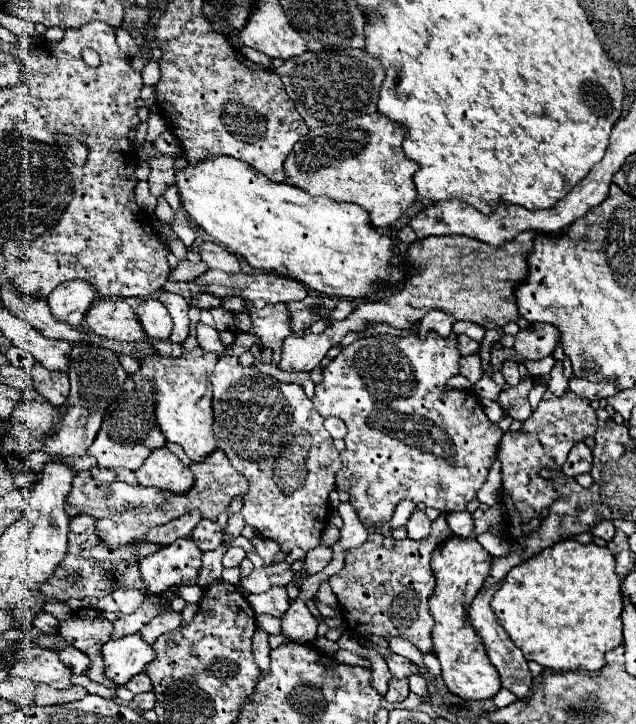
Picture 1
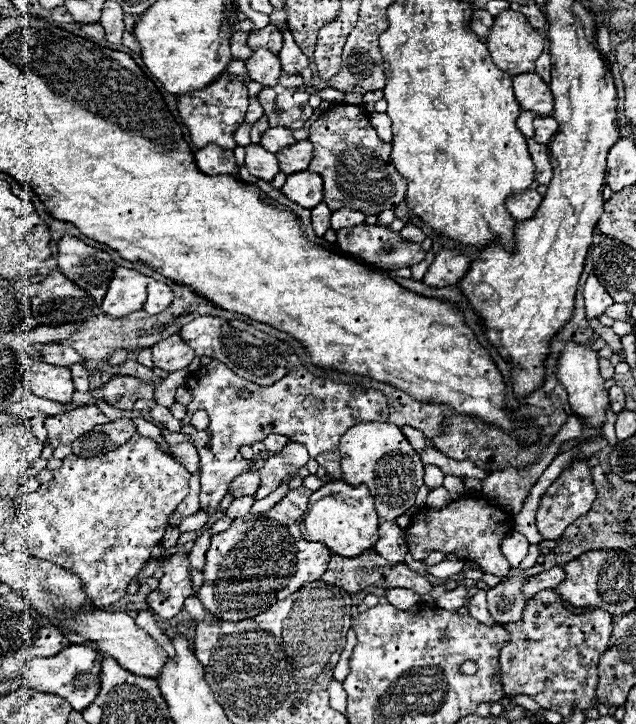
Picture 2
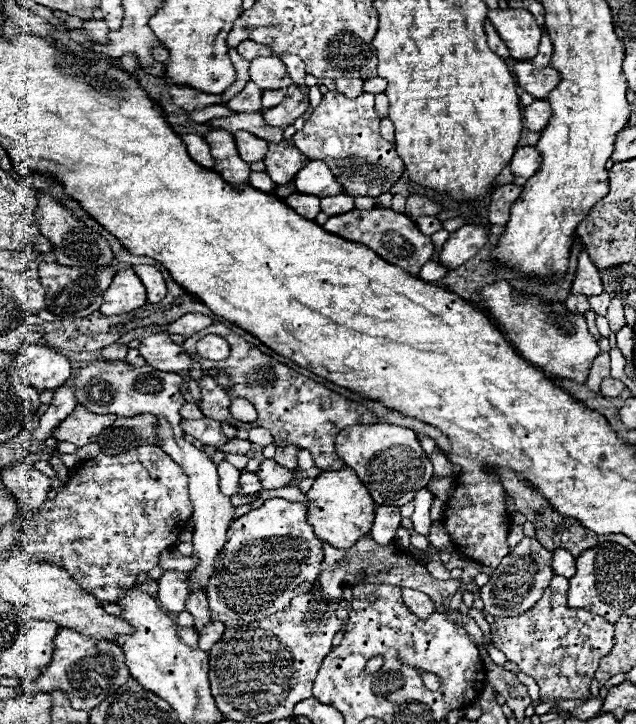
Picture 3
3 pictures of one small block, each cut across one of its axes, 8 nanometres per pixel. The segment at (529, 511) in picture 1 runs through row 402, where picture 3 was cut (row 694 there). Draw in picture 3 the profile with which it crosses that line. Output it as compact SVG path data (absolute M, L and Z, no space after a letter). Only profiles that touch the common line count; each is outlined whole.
M554 576L550 586L546 588L544 596L540 602L530 608L528 612L512 618L496 618L492 624L492 642L494 646L506 654L510 662L516 662L518 668L532 676L538 686L540 686L540 700L550 702L550 700L588 700L590 698L590 682L594 680L594 674L598 670L598 664L602 656L606 656L612 648L612 638L614 638L614 624L604 620L602 616L588 612L588 610L576 610L570 608L566 602L566 592L568 592L568 578L564 576Z

